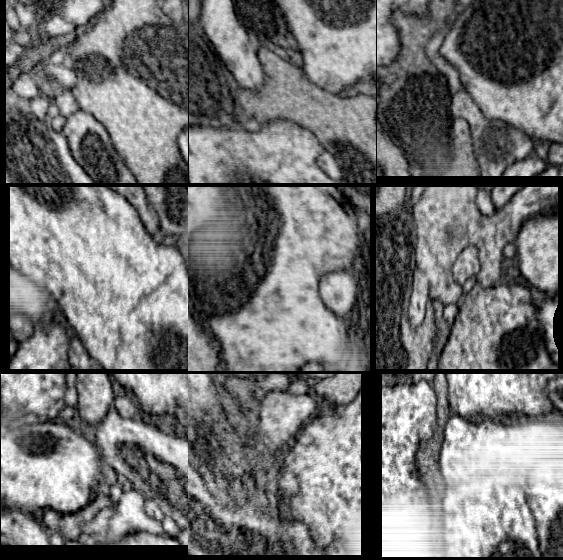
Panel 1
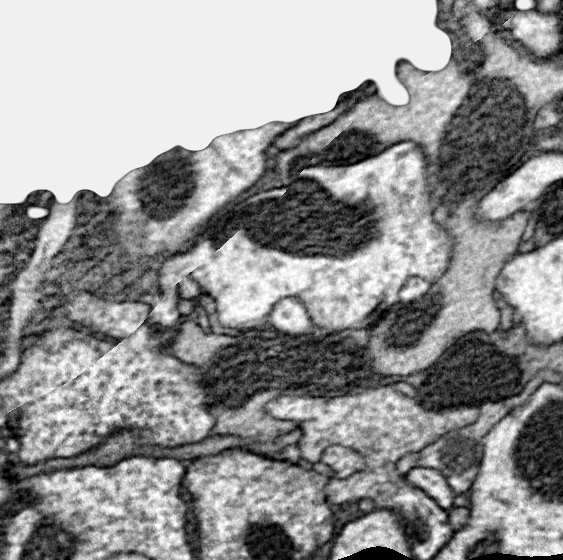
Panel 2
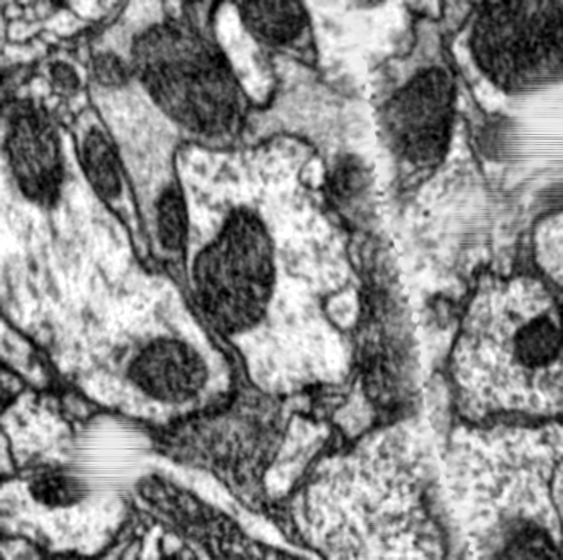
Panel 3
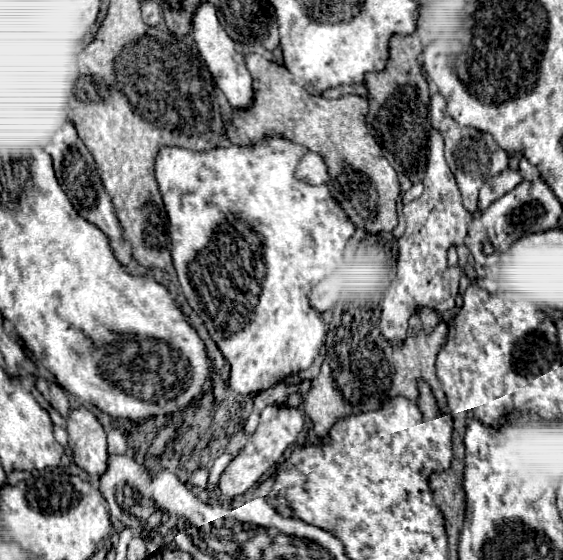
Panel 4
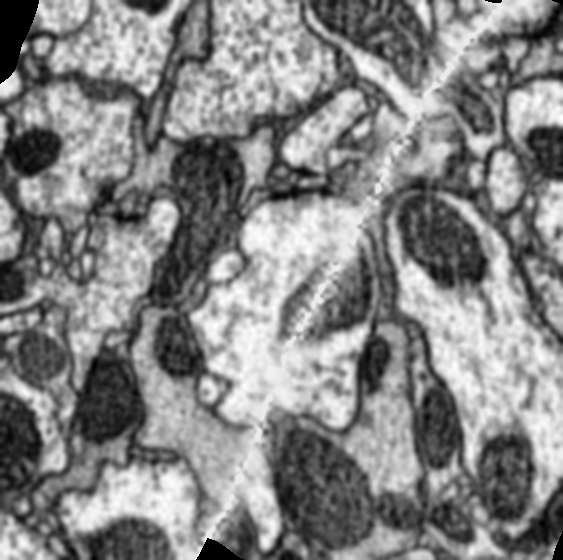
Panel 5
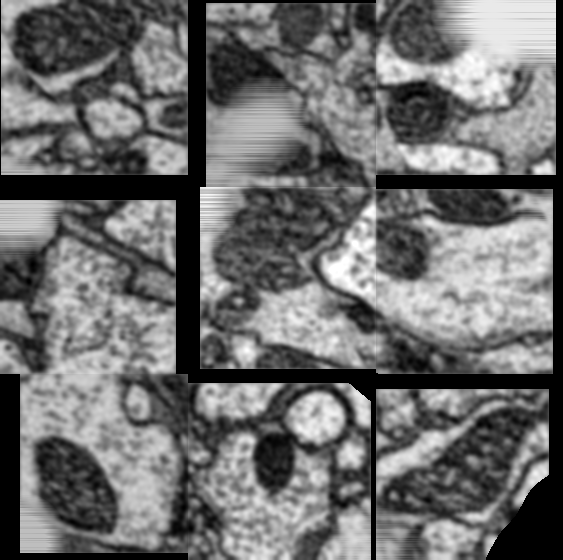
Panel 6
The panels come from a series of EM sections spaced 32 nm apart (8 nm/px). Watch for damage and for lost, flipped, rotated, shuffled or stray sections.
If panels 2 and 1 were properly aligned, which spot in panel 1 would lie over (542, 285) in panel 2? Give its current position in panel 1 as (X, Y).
(338, 52)

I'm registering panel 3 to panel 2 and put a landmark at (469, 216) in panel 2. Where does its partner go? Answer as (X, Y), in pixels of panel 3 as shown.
(259, 108)

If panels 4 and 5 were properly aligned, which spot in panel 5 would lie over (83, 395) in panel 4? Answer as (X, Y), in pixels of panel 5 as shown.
(493, 227)

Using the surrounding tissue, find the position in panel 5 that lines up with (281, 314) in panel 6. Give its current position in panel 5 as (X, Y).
(386, 463)

